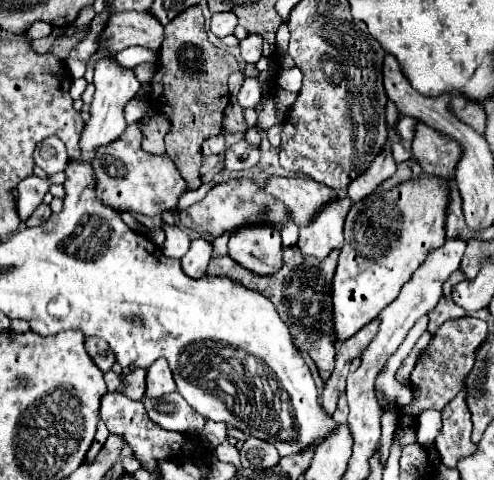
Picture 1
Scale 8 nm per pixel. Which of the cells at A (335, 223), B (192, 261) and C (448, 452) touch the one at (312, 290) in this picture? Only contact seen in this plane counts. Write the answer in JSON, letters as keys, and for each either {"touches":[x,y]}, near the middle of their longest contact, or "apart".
{"A":{"touches":[314,255]},"B":{"touches":[207,265]},"C":"apart"}

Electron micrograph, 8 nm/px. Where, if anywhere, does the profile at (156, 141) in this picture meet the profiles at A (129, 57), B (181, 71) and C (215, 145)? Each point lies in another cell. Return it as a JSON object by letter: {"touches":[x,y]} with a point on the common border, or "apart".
{"A":"apart","B":{"touches":[168,131]},"C":"apart"}

